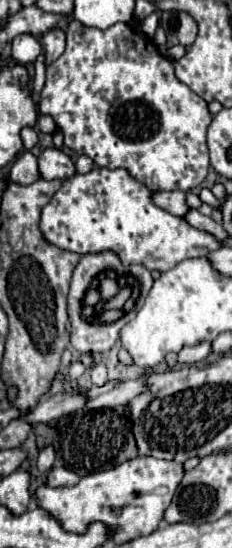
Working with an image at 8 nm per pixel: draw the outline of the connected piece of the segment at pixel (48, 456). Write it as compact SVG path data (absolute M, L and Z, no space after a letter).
M48 445L48 447L44 447L44 449L40 451L40 457L38 457L38 469L40 469L42 473L46 473L46 471L52 467L52 463L54 463L54 447Z

